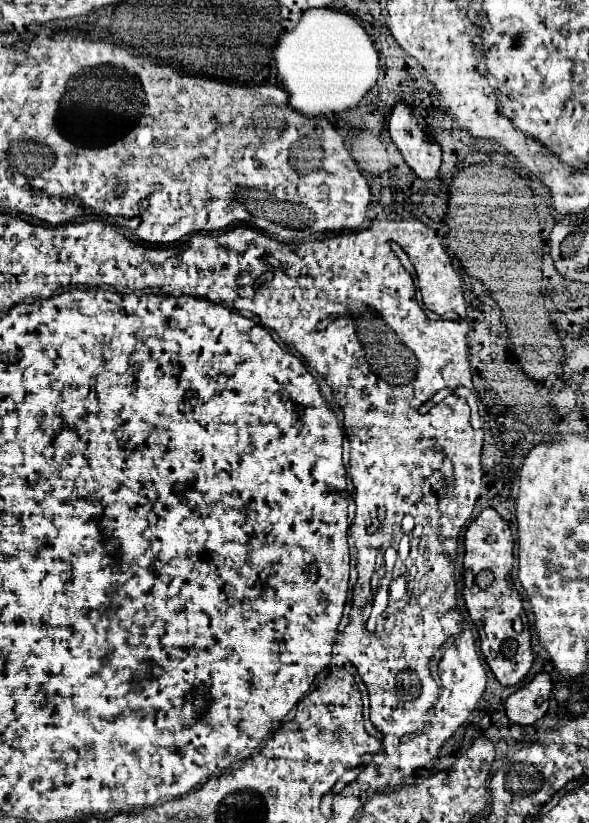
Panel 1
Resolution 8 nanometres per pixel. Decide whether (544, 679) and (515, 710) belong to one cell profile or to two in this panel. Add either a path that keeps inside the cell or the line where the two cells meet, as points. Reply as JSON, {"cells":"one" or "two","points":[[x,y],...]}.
{"cells":"one","points":[[535,689],[532,696]]}

